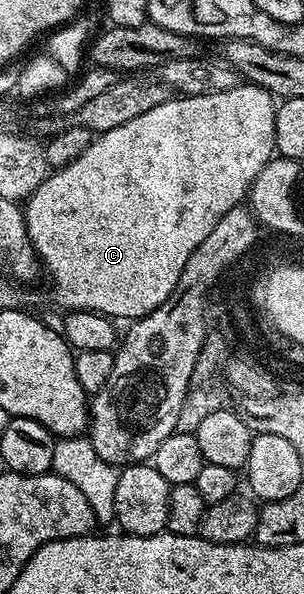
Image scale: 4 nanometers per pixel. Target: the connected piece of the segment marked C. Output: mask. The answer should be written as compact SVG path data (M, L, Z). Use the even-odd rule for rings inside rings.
M242 84L227 92L214 94L173 96L168 102L151 108L151 112L143 112L143 116L135 116L135 120L127 120L127 124L119 128L111 128L105 134L97 134L87 152L83 152L69 165L54 169L24 203L23 213L29 239L37 250L37 257L41 260L44 273L53 277L53 294L57 297L58 304L65 306L66 311L93 310L113 320L118 320L117 318L136 320L159 308L159 304L163 304L163 300L171 296L175 284L179 284L179 276L183 276L183 268L187 260L191 260L191 252L195 252L195 248L199 248L199 244L207 240L207 232L211 232L211 228L215 228L215 224L219 224L219 220L223 220L223 216L227 216L231 208L246 201L255 176L259 176L262 168L274 157L277 148L276 115L274 95L262 86L252 84Z

